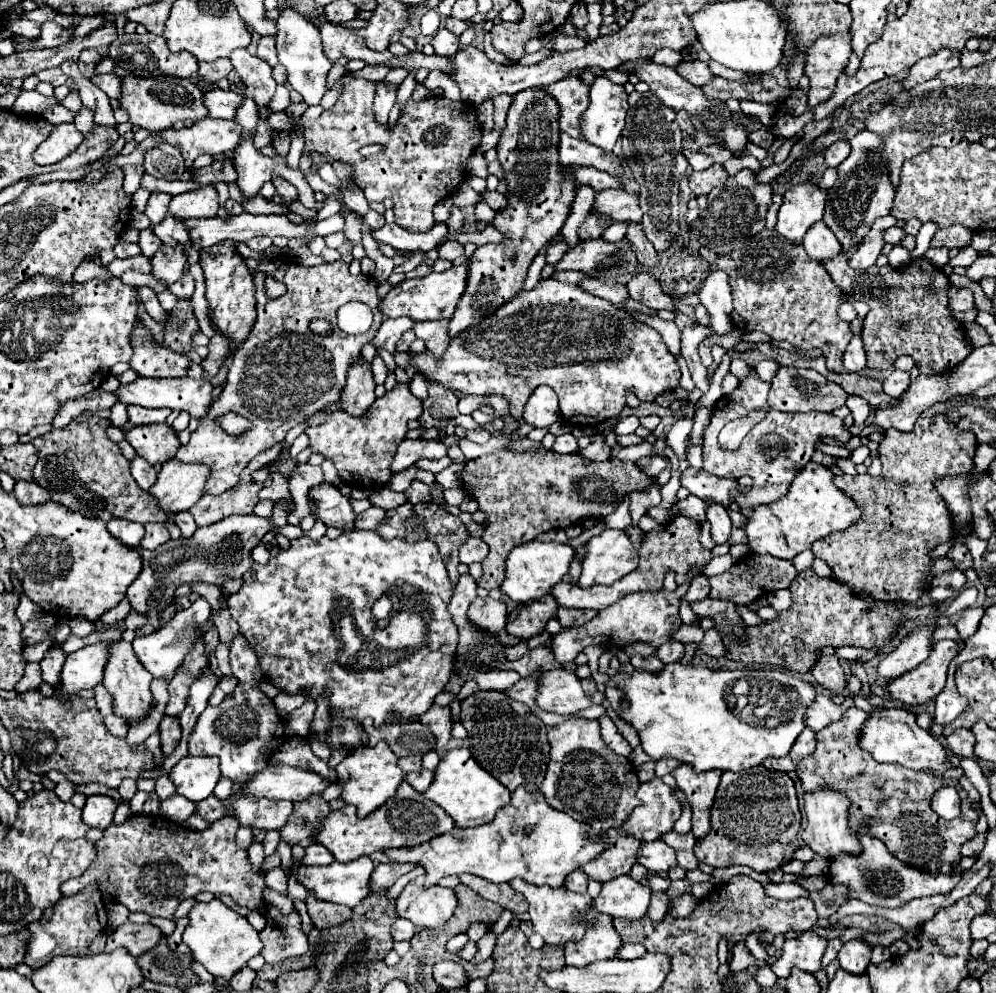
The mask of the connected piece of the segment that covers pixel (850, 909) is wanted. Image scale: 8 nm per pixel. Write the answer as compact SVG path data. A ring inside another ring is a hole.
M850 899L842 905L838 911L829 918L818 919L817 925L827 927L838 922L847 915L862 914L872 916L872 905L866 904L857 899Z

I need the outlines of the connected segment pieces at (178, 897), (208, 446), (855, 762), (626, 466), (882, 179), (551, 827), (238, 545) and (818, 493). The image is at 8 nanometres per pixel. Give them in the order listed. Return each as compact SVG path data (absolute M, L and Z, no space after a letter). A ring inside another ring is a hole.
M139 814L139 816L131 816L129 822L115 826L111 824L103 838L95 844L97 846L97 858L91 864L91 868L87 868L87 872L79 878L67 880L61 886L61 892L65 896L77 894L79 890L83 890L85 886L93 884L99 886L101 892L109 892L117 902L121 902L123 906L127 906L131 912L145 912L149 916L161 916L161 918L175 918L175 908L185 900L185 898L193 898L199 892L213 892L215 896L231 896L235 904L245 906L249 910L259 912L265 920L267 920L267 928L259 934L261 942L263 942L263 950L261 956L265 958L267 964L277 964L283 962L285 958L291 956L301 956L309 950L307 944L307 936L301 932L301 916L297 910L293 910L291 916L285 916L279 912L279 908L275 908L273 904L263 900L263 890L267 888L265 884L265 874L253 870L249 858L247 858L247 850L237 848L235 844L235 832L239 828L239 822L233 816L225 816L217 822L213 822L211 828L203 830L203 832L195 832L189 828L183 828L175 822L167 822L161 816L147 816L147 814Z
M337 260L331 264L319 264L319 266L303 266L299 262L285 262L273 272L273 276L289 288L287 296L283 296L279 300L269 300L265 296L265 274L255 272L255 276L253 276L255 298L257 298L255 326L253 326L247 342L243 342L243 346L239 346L239 350L235 350L235 354L233 354L225 388L223 388L221 396L215 400L215 410L211 410L211 414L207 414L207 418L199 420L199 428L191 434L189 444L181 446L175 456L181 462L203 462L213 468L211 478L207 482L207 494L223 494L225 490L235 486L239 482L241 470L249 464L249 460L253 456L269 450L277 442L283 442L285 434L295 424L313 416L325 404L337 402L341 396L341 390L345 386L347 370L353 366L355 360L359 360L361 348L373 340L373 336L377 334L377 330L381 326L381 314L377 308L381 298L377 296L377 282L365 274L353 276L349 272L349 264L345 264L343 260ZM353 300L365 302L373 310L371 330L365 334L359 334L359 336L349 336L337 328L337 308L347 302L353 302ZM315 318L325 318L333 326L333 334L329 338L311 334L309 322ZM223 410L235 410L237 414L243 414L253 424L251 430L247 430L247 434L243 434L243 438L231 438L229 434L223 434L223 430L219 430L215 426L215 414L223 414Z
M851 706L845 714L815 734L817 748L813 754L797 764L797 776L803 782L803 790L817 790L819 786L831 786L851 798L851 830L859 830L865 822L901 862L911 866L927 868L931 874L951 874L953 866L961 860L961 846L971 840L977 830L977 812L971 806L967 792L961 788L959 780L935 778L929 772L915 772L895 764L879 764L871 754L859 750L859 726L867 718L865 710ZM953 786L961 794L961 814L953 820L937 816L931 808L933 794L943 788Z
M545 448L529 452L499 450L481 456L465 464L463 482L485 514L483 540L501 542L503 546L489 548L489 554L481 564L483 574L477 584L485 590L493 590L503 582L505 558L511 548L537 538L541 532L577 524L581 518L603 518L615 512L627 492L651 486L651 478L633 462L617 458L593 462L579 454L557 454ZM515 496L517 504L511 504Z
M863 130L849 142L853 152L837 166L839 178L827 192L827 206L823 216L823 222L833 230L845 250L853 248L867 236L875 218L889 214L895 198L895 186L887 170L887 160L883 158L883 138L875 132Z
M519 786L511 794L511 802L503 806L495 820L477 828L453 828L451 832L413 848L383 850L391 864L411 862L425 868L425 888L435 886L445 876L459 876L463 872L481 876L483 880L501 884L513 878L523 878L535 886L563 886L569 872L581 868L603 852L601 842L593 842L587 826L565 812L551 808L541 792L527 792Z
M276 504L273 508L272 520L251 516L231 516L223 522L197 528L195 536L191 540L179 538L169 540L157 550L141 550L143 570L135 578L135 582L127 590L127 598L135 612L147 614L153 628L159 626L157 614L167 608L173 602L175 588L181 584L191 584L197 580L211 582L217 586L223 586L231 578L239 578L243 572L247 572L253 564L251 550L255 548L263 538L263 534L287 524L287 504Z
M809 462L791 482L789 492L771 502L753 508L753 514L747 516L743 530L749 536L749 550L753 554L769 554L773 558L791 560L803 550L809 550L811 544L835 530L849 528L859 520L861 510L833 484L833 472L821 464Z

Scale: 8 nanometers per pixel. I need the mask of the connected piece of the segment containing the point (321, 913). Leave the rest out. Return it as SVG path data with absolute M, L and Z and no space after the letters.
M307 894L307 910L309 916L313 920L313 926L323 930L329 926L337 926L343 924L347 920L351 920L351 908L349 906L337 906L331 902L319 902L317 898L311 898L311 894Z

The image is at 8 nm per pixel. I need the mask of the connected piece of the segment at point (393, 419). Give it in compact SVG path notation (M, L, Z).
M405 382L397 384L391 392L385 392L385 396L377 398L367 416L355 418L339 410L327 416L323 424L309 426L305 434L309 436L313 452L319 452L325 458L333 460L335 468L347 484L361 488L383 488L391 478L391 458L395 456L399 442L405 440L407 420L419 418L422 411L422 400L411 394L409 382Z

